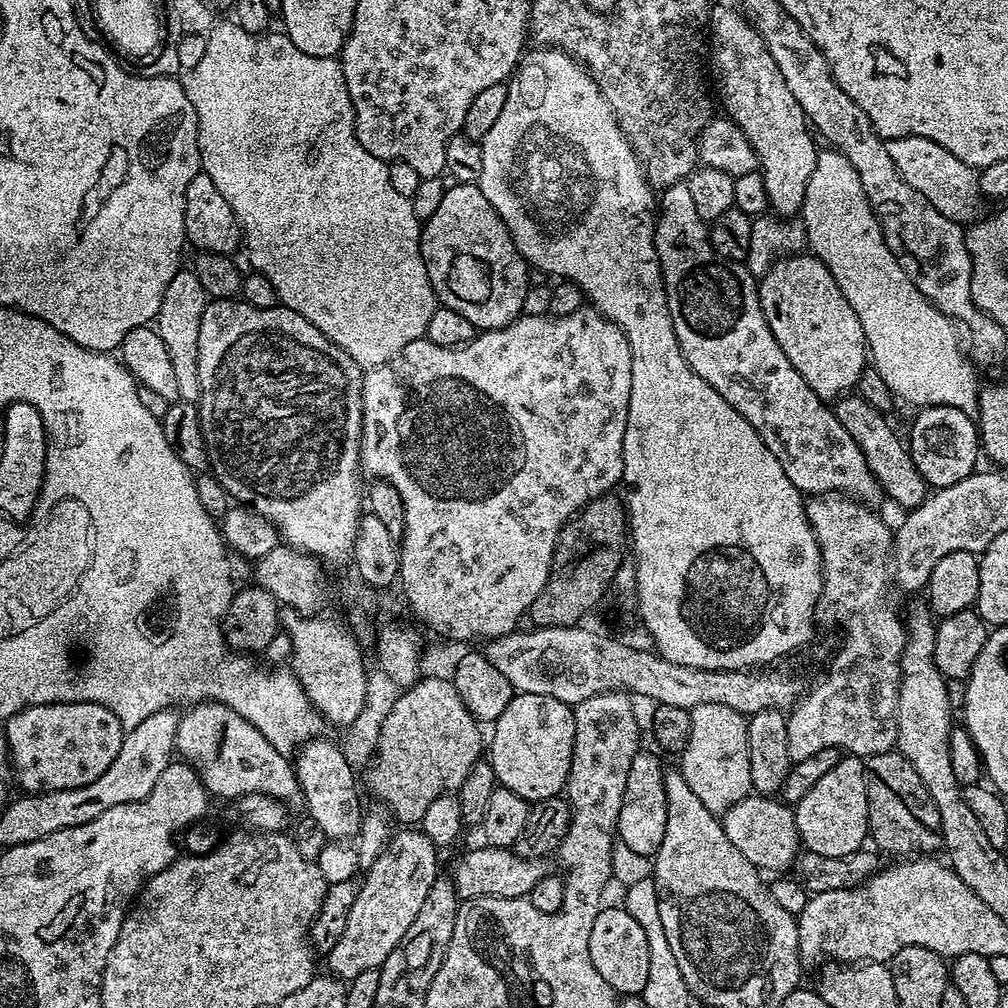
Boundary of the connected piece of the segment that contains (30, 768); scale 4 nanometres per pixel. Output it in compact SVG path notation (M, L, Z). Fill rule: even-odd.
M94 702L39 704L3 721L10 768L25 793L70 790L102 778L122 750L124 723L106 706Z

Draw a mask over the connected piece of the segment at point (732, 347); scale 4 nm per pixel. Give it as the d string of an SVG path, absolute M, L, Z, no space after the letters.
M671 184L663 189L656 214L655 250L660 270L664 273L670 318L674 322L678 346L694 374L710 382L710 386L714 386L714 390L718 390L718 394L722 394L722 398L726 398L726 402L730 402L730 406L754 426L770 454L782 462L786 478L794 482L800 493L814 497L824 492L839 492L853 500L872 502L878 496L878 485L870 466L866 466L858 442L846 434L846 426L838 422L835 411L814 394L810 386L806 386L806 378L802 378L802 374L790 366L790 358L782 354L760 309L758 280L747 263L723 259L714 251L708 240L707 223L698 216L688 184Z

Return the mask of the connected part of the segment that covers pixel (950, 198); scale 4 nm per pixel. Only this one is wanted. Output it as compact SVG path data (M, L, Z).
M894 138L887 141L887 145L890 158L894 158L894 166L898 166L898 174L902 174L902 178L906 178L906 182L914 186L914 190L918 190L918 194L938 210L938 214L946 214L946 218L961 226L977 219L976 211L982 201L977 169L966 166L966 162L954 158L950 150L942 150L942 146L938 146L938 142L930 142L930 138Z

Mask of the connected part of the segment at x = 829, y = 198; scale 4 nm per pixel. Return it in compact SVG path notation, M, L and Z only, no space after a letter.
M821 151L817 155L814 174L810 174L810 182L806 186L802 209L804 235L811 255L823 262L830 274L834 274L838 290L842 290L842 294L846 294L846 302L854 306L854 314L858 314L864 339L868 341L871 363L892 388L892 394L897 401L905 400L906 403L913 404L913 409L916 410L939 404L954 406L967 416L975 417L980 397L980 388L976 384L978 368L966 355L965 349L964 352L960 349L957 325L952 317L942 314L942 310L934 307L916 289L906 270L902 270L902 266L886 246L884 235L880 232L880 222L872 213L870 202L862 190L858 170L850 166L850 162L841 152L827 151Z

